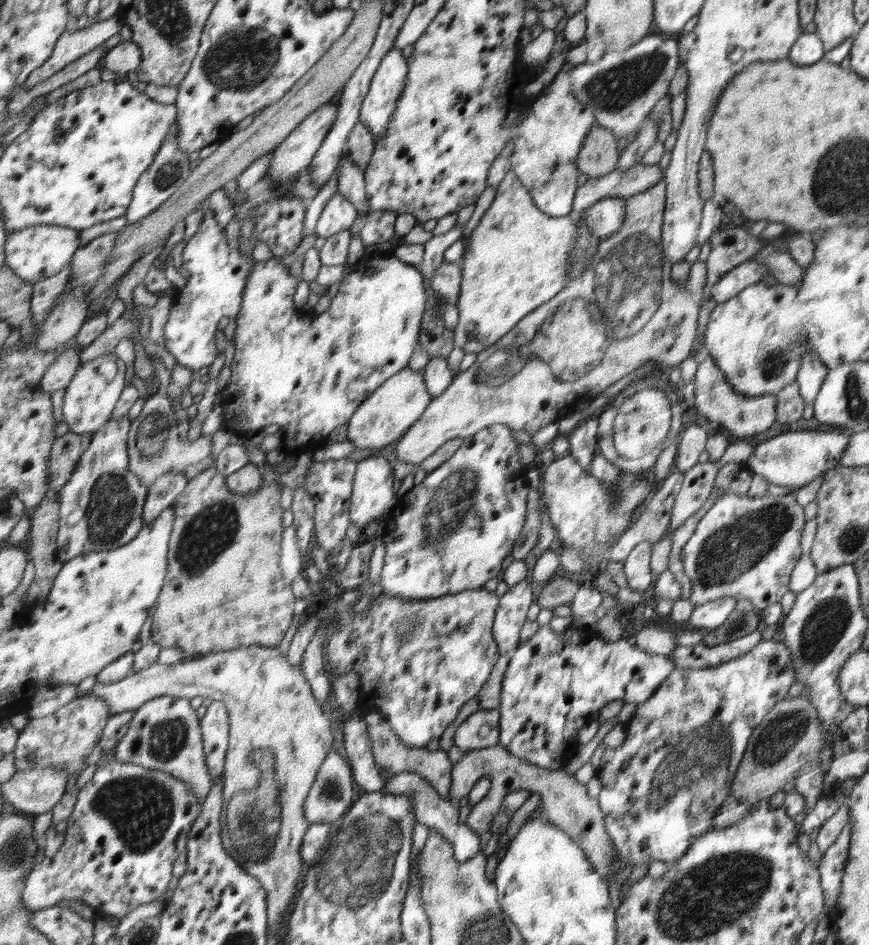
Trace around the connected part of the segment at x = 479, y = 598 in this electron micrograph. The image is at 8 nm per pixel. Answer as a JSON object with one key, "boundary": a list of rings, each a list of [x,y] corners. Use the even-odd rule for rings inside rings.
{"boundary":[[[482,588],[438,599],[408,602],[381,594],[372,602],[372,606],[362,612],[350,610],[340,615],[336,631],[327,640],[328,664],[333,674],[339,676],[351,670],[359,674],[356,707],[360,711],[383,715],[392,732],[408,747],[426,746],[432,738],[438,738],[448,728],[466,700],[476,697],[490,678],[499,661],[494,635],[495,616],[496,594]]]}

